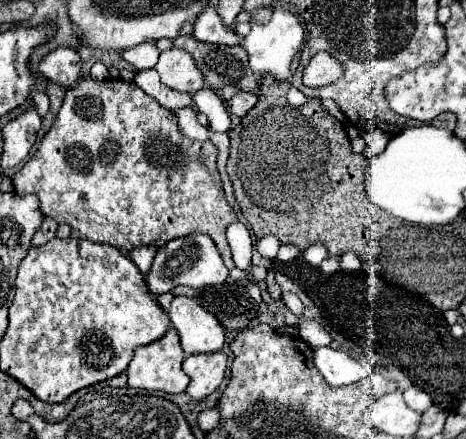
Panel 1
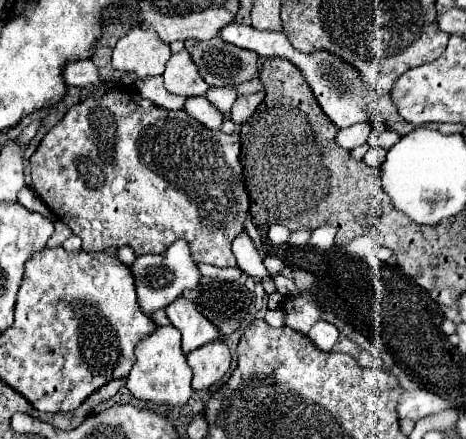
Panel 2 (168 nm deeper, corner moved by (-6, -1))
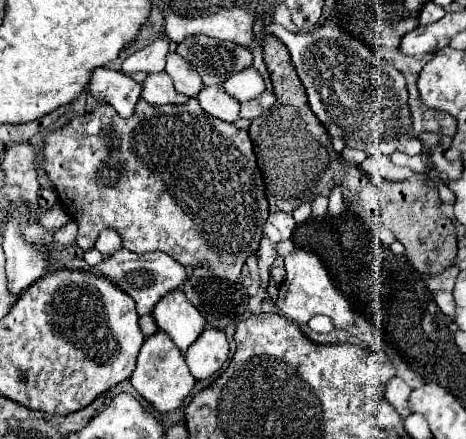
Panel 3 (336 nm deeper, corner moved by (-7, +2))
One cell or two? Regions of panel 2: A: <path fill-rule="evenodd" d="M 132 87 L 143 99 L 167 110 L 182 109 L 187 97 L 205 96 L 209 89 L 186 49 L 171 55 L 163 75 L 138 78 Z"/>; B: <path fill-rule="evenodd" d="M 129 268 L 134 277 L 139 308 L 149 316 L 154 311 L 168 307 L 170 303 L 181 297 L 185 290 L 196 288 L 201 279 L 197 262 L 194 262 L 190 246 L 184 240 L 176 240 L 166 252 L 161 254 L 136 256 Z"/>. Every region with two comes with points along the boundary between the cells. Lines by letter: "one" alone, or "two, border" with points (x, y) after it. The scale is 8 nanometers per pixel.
A: two, border (161, 75), (163, 85), (170, 92), (186, 97)
B: one

